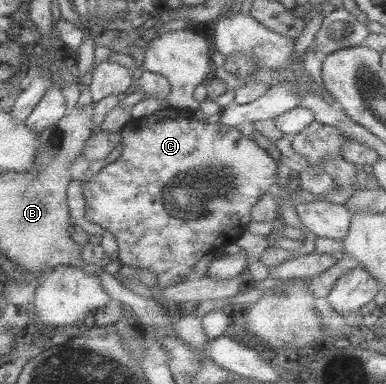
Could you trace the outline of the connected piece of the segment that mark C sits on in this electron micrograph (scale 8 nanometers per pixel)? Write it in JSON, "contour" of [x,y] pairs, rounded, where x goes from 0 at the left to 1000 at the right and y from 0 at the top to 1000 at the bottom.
{"contour":[[[427,286],[407,289],[386,305],[339,307],[308,339],[313,398],[293,422],[280,424],[251,451],[236,461],[236,471],[212,471],[210,505],[215,505],[220,534],[220,568],[259,589],[267,602],[282,602],[301,625],[303,677],[313,690],[339,693],[345,701],[370,698],[402,714],[402,745],[415,755],[430,745],[459,740],[484,727],[490,706],[500,698],[500,688],[516,677],[521,667],[552,659],[560,648],[575,648],[591,635],[609,633],[609,625],[637,599],[637,583],[648,576],[648,547],[666,526],[666,518],[697,497],[697,487],[715,474],[718,464],[718,419],[697,409],[687,391],[676,388],[661,367],[642,362],[627,352],[611,333],[588,333],[562,320],[526,320],[526,313],[508,315],[503,307],[490,310],[474,292],[459,292],[453,307],[443,307],[438,297],[427,302]]]}

